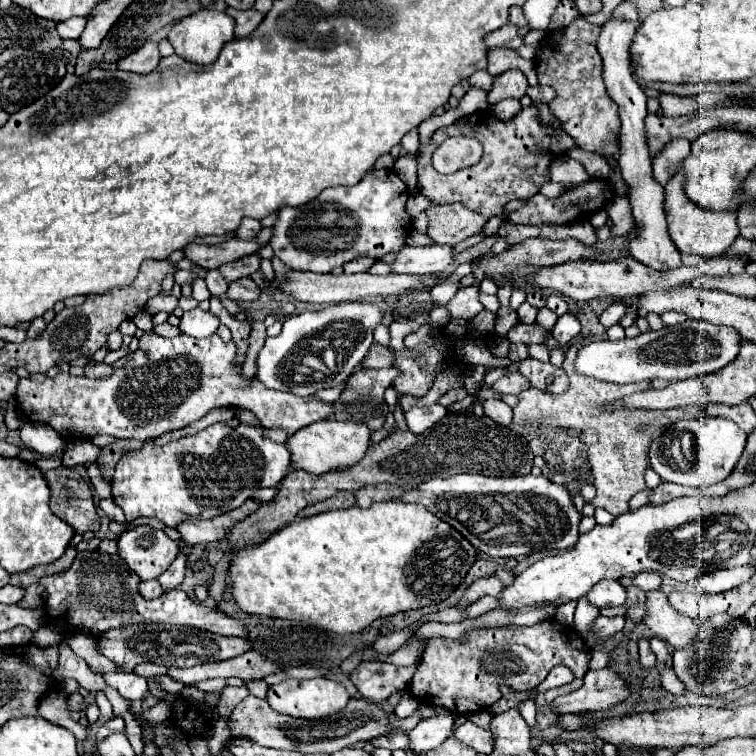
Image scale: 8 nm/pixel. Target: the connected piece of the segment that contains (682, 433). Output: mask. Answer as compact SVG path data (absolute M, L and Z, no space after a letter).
M695 418L695 420L679 420L665 428L657 440L653 440L649 448L651 468L665 480L677 482L691 488L703 488L717 482L723 482L737 460L743 454L747 434L737 428L731 420L725 418Z

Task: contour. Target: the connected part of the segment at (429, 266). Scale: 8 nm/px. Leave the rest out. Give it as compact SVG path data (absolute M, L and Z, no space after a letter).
M405 246L391 262L393 274L439 274L451 266L451 246Z

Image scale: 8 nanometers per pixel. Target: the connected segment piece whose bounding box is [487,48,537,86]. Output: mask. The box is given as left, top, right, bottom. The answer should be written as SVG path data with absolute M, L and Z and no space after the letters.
M491 48L489 50L489 66L487 72L491 76L499 76L501 72L507 72L511 68L519 68L527 80L529 86L537 84L537 72L535 72L535 64L531 60L525 60L517 54L517 50L513 48Z

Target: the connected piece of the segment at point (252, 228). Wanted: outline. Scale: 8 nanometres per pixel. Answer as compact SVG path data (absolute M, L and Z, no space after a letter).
M245 218L243 222L241 222L241 226L237 228L237 238L243 238L243 240L249 240L249 238L255 238L257 234L259 234L259 230L261 230L261 224L257 222L257 220L253 220L253 218Z

